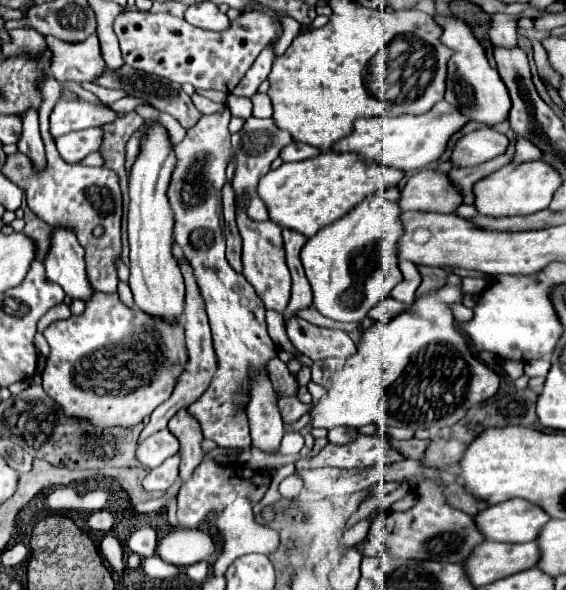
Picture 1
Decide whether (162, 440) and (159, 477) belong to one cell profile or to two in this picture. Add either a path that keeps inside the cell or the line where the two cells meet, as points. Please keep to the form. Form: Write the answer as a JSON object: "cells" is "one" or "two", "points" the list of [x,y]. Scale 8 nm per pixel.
{"cells":"two","points":[[148,470],[158,467],[159,465],[161,465],[161,463],[163,463],[163,461],[165,461],[165,459],[168,459],[173,455],[179,454]]}

